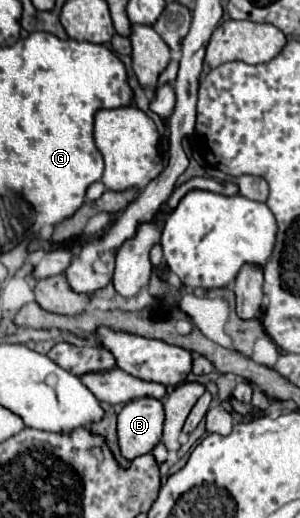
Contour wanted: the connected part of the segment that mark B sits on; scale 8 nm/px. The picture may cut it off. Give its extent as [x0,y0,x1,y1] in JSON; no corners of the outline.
[117,398,163,460]

